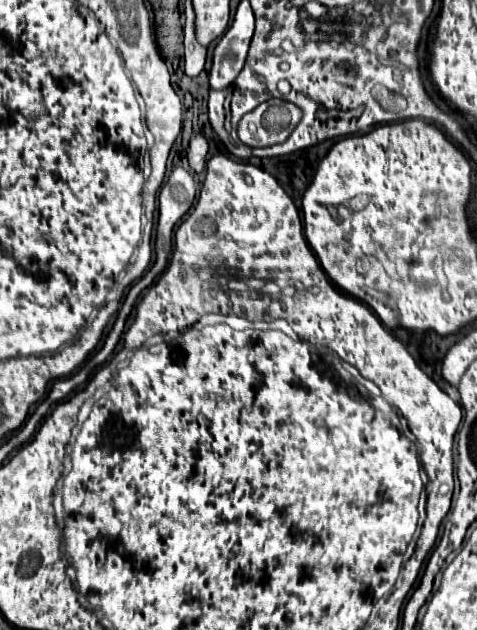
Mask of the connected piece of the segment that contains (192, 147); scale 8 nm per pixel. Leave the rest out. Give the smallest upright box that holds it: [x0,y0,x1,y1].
[189,134,207,174]

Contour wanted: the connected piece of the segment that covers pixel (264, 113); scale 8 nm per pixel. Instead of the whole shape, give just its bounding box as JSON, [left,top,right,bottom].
[239,100,301,148]

